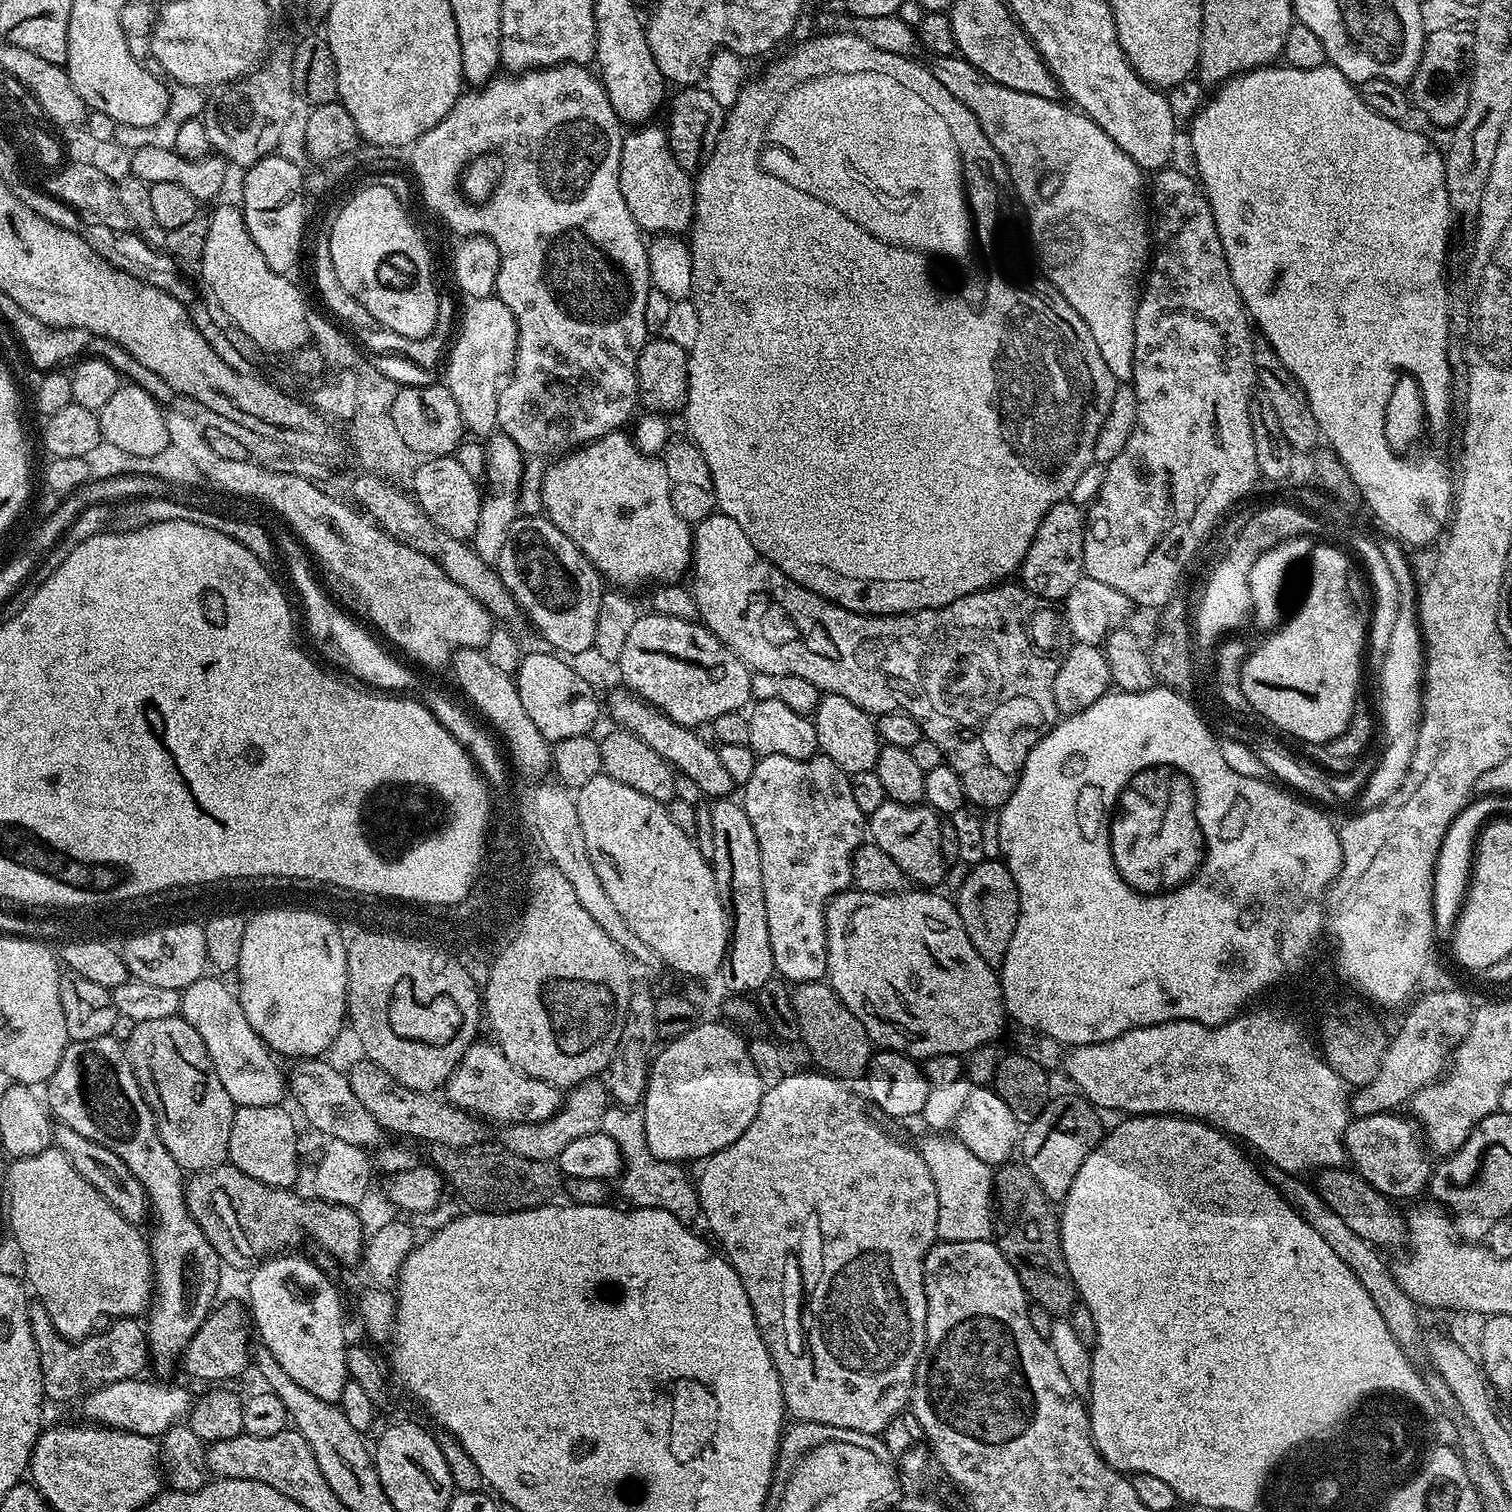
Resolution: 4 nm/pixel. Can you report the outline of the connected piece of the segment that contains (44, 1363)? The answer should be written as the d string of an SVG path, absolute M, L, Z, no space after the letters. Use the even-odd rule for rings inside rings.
M39 1302L28 1305L28 1321L38 1346L40 1365L42 1366L42 1386L44 1395L56 1404L68 1404L79 1401L93 1392L95 1388L106 1386L119 1380L135 1380L144 1367L150 1364L148 1333L145 1325L136 1318L116 1318L105 1332L93 1331L83 1340L67 1340L54 1330L50 1314L46 1314Z

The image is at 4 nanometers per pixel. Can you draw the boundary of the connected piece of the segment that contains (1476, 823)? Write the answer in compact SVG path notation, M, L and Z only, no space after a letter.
M1488 794L1483 798L1473 799L1459 812L1454 823L1449 826L1448 833L1444 835L1440 856L1436 859L1436 881L1432 891L1432 913L1436 919L1437 933L1451 933L1455 929L1470 883L1470 865L1474 860L1474 845L1477 843L1478 833L1485 822L1499 817L1496 816L1499 812L1507 810L1507 803L1509 804L1507 799L1496 794Z

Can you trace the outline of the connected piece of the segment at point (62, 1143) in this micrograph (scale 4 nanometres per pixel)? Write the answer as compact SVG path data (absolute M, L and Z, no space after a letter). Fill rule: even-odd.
M62 1123L55 1125L54 1144L66 1154L66 1158L70 1158L74 1170L78 1170L78 1174L82 1174L82 1178L86 1178L86 1182L90 1182L90 1186L94 1186L94 1190L98 1190L98 1194L102 1194L102 1198L106 1198L106 1202L110 1202L110 1206L114 1206L114 1210L126 1218L126 1222L140 1226L144 1219L149 1219L150 1205L146 1190L138 1178L130 1174L130 1166L126 1166L126 1162L122 1162L114 1150L98 1146L98 1142L85 1138L83 1134L78 1134L78 1130L70 1130L70 1126Z

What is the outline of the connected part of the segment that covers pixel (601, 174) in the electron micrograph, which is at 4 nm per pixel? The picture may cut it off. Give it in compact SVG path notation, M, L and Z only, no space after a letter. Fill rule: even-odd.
M556 64L552 68L533 68L530 72L519 74L497 74L487 84L473 87L468 90L472 92L465 91L460 95L450 114L446 114L446 118L442 118L438 126L426 130L426 134L422 134L410 145L413 172L411 175L416 184L424 180L423 188L428 188L426 200L432 200L432 204L440 208L436 216L444 212L439 219L448 216L452 224L460 224L460 234L487 236L498 248L500 273L497 274L494 292L509 307L516 319L517 352L511 375L500 389L497 425L499 431L509 436L521 452L532 458L540 458L536 456L556 458L561 454L567 454L583 445L591 444L594 440L599 440L601 436L609 436L611 432L623 429L623 424L628 419L629 421L633 419L632 411L638 408L636 363L640 351L650 339L646 326L646 298L654 285L648 266L648 249L642 229L634 222L630 206L626 206L626 198L622 198L622 190L618 186L618 166L625 133L620 132L622 121L614 114L614 106L610 106L610 98L599 75L592 73L591 76L588 70L583 64ZM498 152L508 156L508 165L503 165L498 186L493 189L487 200L469 202L458 187L466 165L477 157L499 154Z

